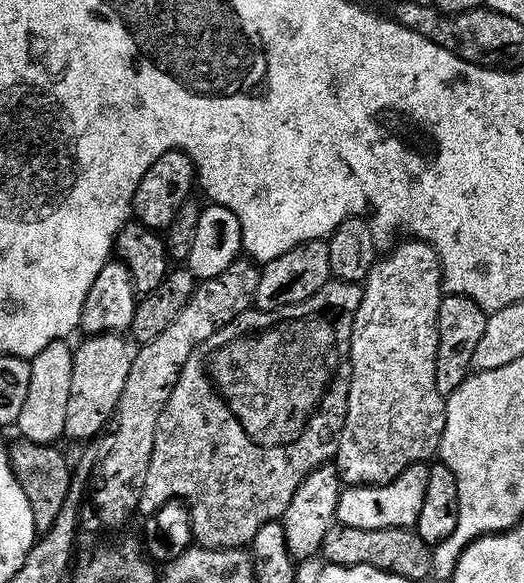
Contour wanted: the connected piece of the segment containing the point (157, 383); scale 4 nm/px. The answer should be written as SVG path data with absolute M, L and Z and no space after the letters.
M239 259L227 267L223 275L200 282L193 292L191 303L183 307L183 315L179 315L179 319L175 319L175 323L171 323L159 339L136 350L131 375L127 375L127 387L123 387L111 429L113 442L101 461L101 469L99 465L101 486L98 489L96 486L91 495L86 496L81 507L81 525L84 528L93 533L105 533L108 529L119 528L133 512L136 514L140 510L147 471L151 471L151 455L155 455L159 415L163 415L171 399L171 391L175 391L179 383L181 368L202 343L211 339L211 335L256 306L260 282L261 269L252 260Z

